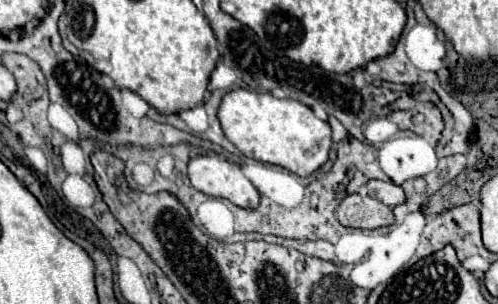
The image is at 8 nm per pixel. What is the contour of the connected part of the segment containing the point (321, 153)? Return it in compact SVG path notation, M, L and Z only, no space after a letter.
M230 90L218 108L218 120L226 138L248 158L282 166L298 176L308 176L326 160L332 146L328 122L316 118L312 110L292 98L274 98L272 94L252 90Z

